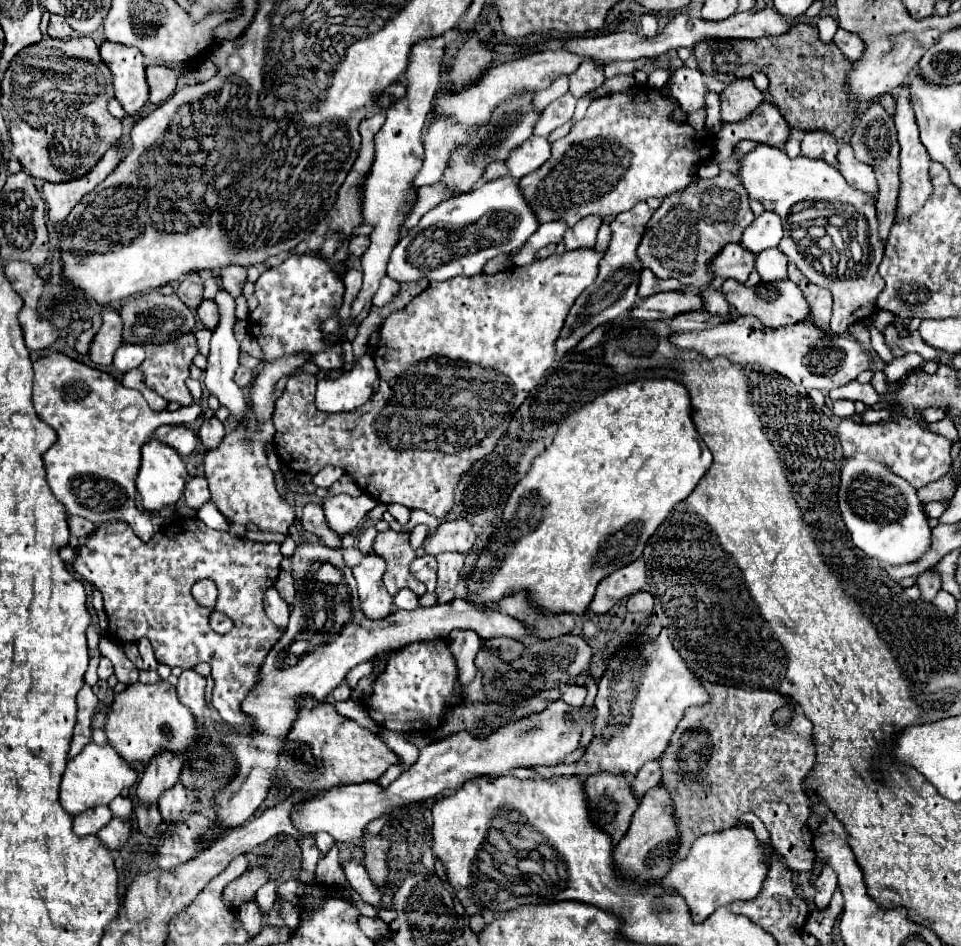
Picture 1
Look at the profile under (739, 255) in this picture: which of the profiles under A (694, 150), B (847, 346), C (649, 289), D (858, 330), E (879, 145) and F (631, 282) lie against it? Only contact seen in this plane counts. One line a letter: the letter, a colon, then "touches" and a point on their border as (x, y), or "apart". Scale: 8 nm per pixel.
A: apart
B: apart
C: apart
D: apart
E: apart
F: apart

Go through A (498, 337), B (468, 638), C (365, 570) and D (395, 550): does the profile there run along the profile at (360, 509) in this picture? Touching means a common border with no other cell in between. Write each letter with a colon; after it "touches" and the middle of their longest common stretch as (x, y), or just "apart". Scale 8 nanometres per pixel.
A: touches (370, 495)
B: apart
C: apart
D: apart

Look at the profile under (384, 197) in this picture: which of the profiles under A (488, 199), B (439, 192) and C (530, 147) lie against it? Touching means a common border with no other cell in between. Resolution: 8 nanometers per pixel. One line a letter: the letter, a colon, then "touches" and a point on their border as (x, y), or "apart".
A: touches (393, 251)
B: touches (413, 209)
C: apart

